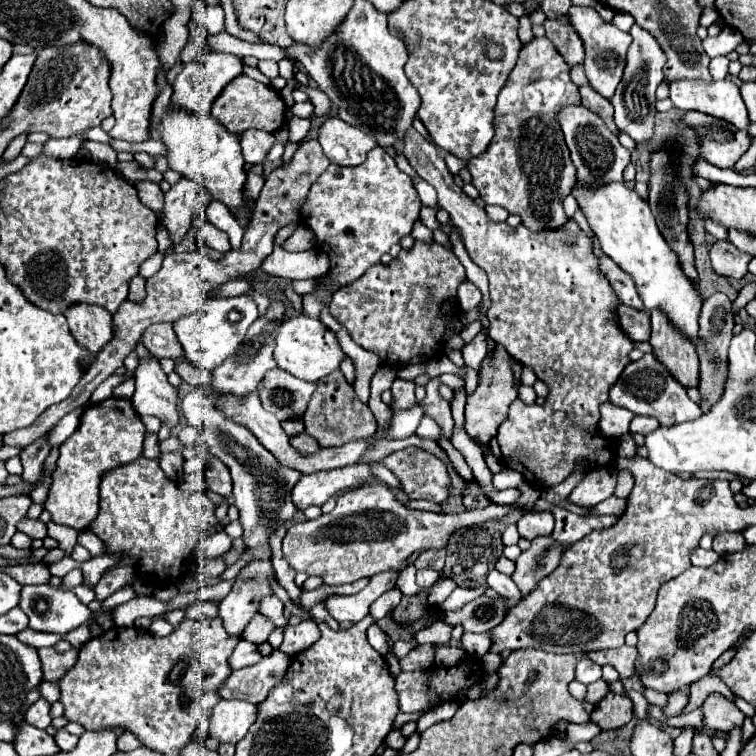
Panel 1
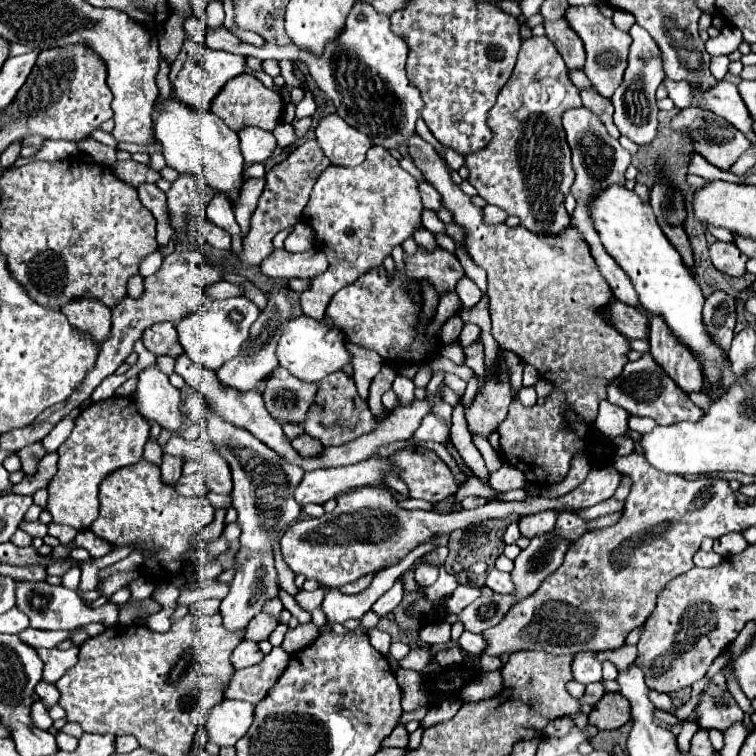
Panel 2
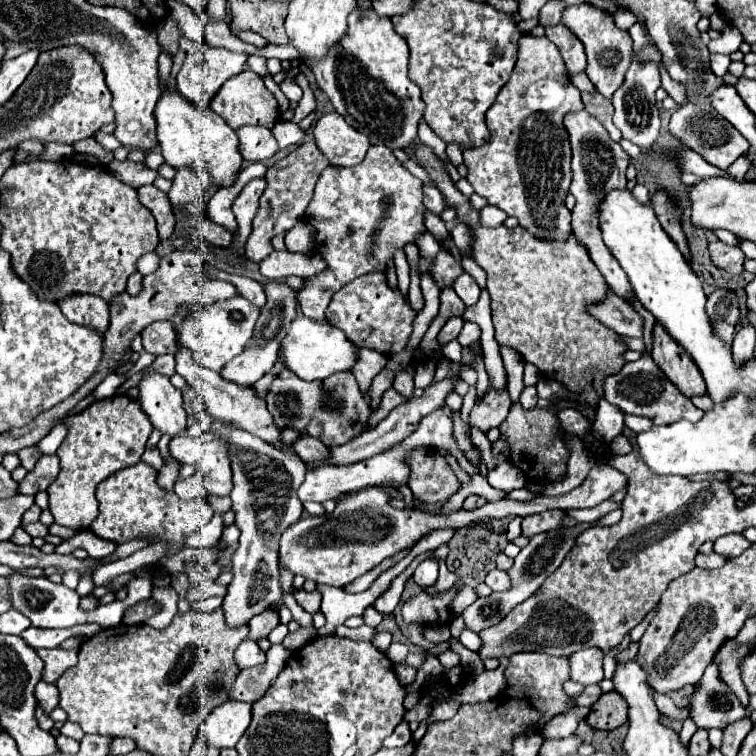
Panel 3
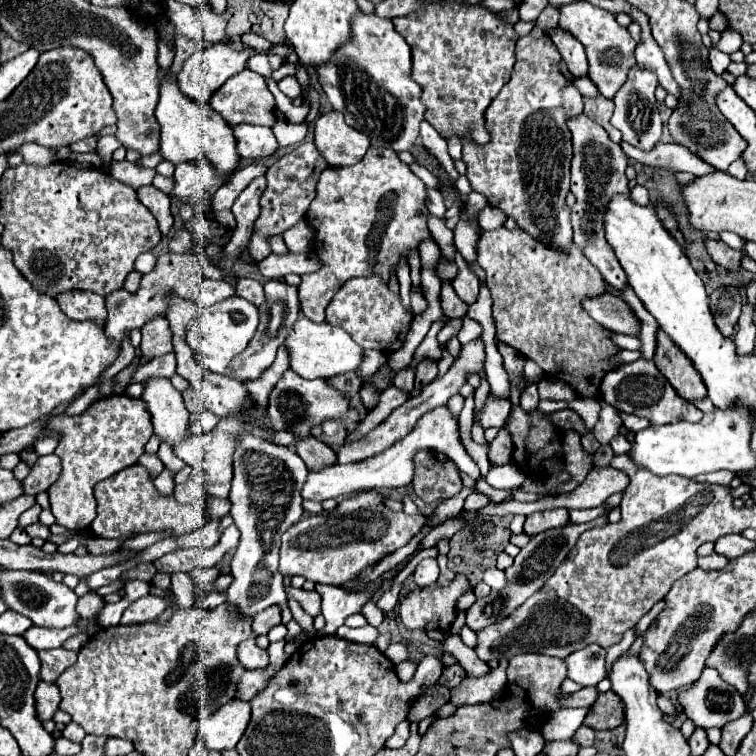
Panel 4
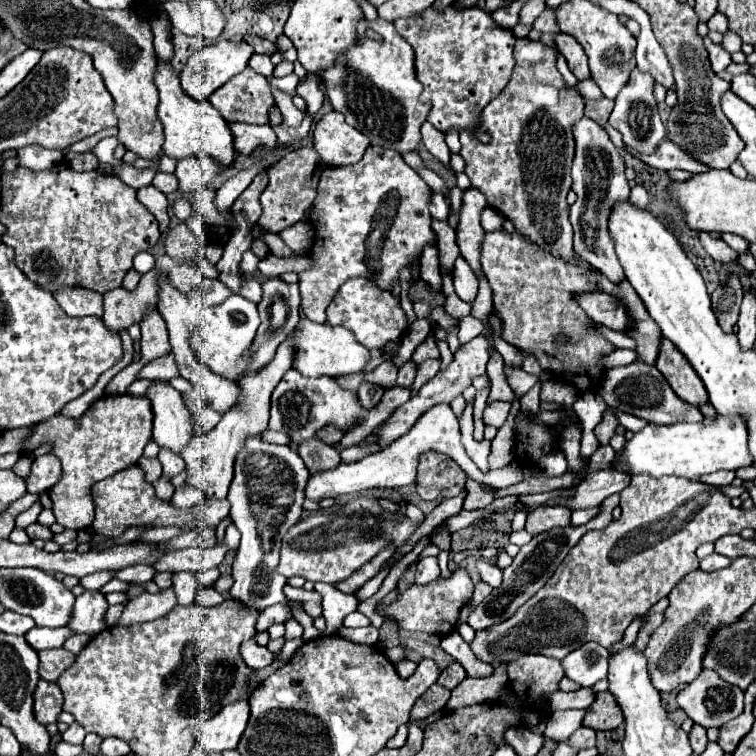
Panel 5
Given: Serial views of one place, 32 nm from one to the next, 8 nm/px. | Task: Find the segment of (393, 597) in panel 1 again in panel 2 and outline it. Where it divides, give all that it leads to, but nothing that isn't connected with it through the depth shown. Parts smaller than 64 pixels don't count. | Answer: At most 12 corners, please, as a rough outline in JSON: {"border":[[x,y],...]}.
{"border":[[402,578],[372,604],[378,616],[390,614],[400,604]]}

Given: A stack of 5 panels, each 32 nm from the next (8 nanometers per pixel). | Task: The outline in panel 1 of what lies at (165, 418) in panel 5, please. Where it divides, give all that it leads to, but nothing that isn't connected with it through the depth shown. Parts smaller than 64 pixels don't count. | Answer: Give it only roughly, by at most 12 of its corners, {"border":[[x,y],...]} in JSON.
{"border":[[158,360],[136,368],[138,414],[178,426],[178,390]]}

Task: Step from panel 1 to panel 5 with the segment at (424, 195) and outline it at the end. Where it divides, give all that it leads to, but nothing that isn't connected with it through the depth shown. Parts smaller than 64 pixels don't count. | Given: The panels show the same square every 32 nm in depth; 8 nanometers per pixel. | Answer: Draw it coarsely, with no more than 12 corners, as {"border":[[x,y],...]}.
{"border":[[442,194],[432,196],[430,214],[448,222],[450,206]]}

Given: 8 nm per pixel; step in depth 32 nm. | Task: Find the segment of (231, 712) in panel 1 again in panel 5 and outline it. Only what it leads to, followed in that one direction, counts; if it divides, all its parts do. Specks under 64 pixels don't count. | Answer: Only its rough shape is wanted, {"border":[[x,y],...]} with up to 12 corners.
{"border":[[248,702],[224,706],[194,738],[206,754],[234,750]]}

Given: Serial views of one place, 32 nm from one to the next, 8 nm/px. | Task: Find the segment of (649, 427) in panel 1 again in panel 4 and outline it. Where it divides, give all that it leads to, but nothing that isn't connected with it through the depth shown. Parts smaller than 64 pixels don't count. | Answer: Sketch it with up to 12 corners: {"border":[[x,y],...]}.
{"border":[[622,414],[622,424],[634,433],[650,426],[648,420]]}

